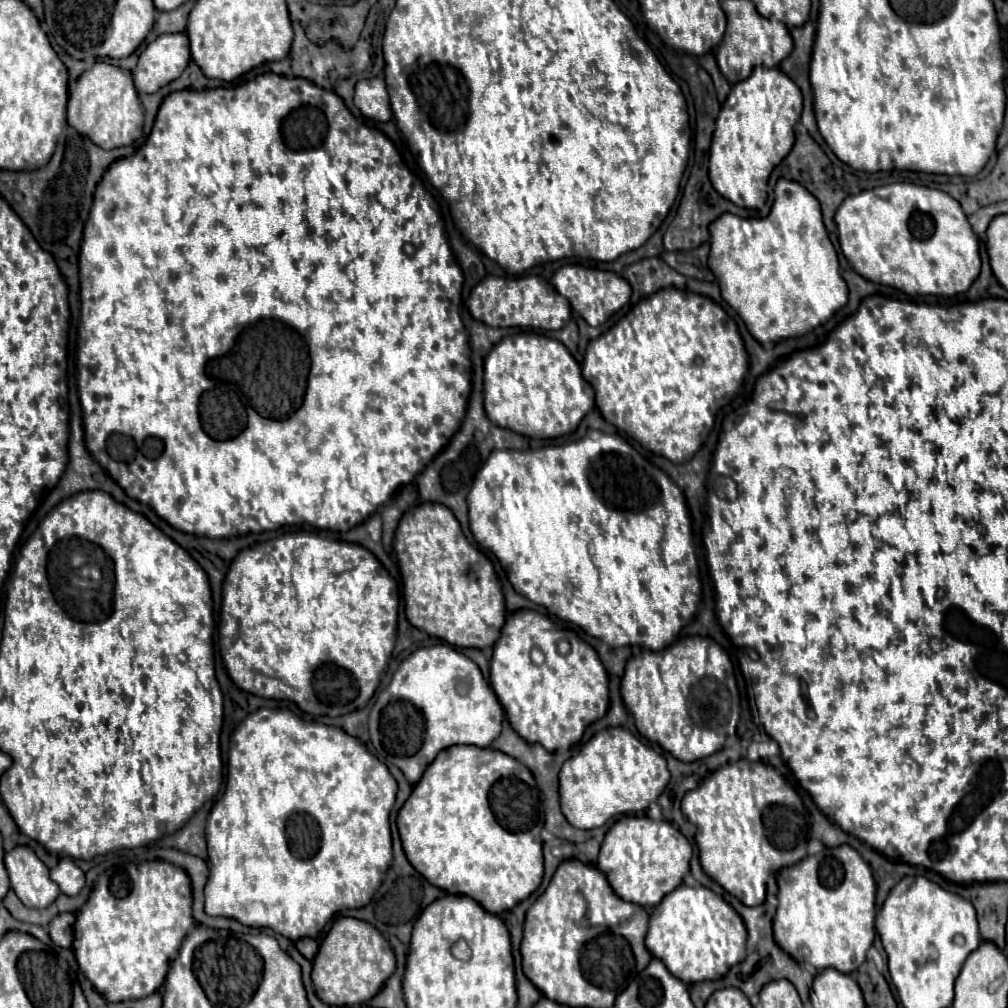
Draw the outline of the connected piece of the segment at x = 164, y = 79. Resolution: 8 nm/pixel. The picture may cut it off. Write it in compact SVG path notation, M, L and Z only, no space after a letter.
M162 34L162 36L158 36L140 54L138 66L132 72L134 74L136 90L138 92L146 92L146 94L158 92L162 86L166 86L172 80L180 78L180 74L184 72L184 68L188 66L188 62L190 62L190 42L188 42L188 36L186 34Z

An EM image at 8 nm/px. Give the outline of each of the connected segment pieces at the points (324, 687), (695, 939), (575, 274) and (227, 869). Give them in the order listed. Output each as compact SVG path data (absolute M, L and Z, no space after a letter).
M297 532L283 534L273 540L242 550L224 580L224 590L222 590L222 607L220 611L219 645L220 654L228 676L240 690L250 690L250 694L262 696L262 698L274 698L274 700L288 700L294 702L302 712L312 714L312 716L342 716L354 710L360 710L368 704L368 700L374 696L380 676L388 664L388 658L394 650L394 640L396 640L397 615L399 602L399 589L392 576L386 572L386 568L376 560L372 552L368 552L360 544L348 544L348 542L338 542L338 540L328 540L318 534L310 532Z
M682 884L652 910L646 948L684 984L718 980L746 958L746 928L738 912L718 894L704 886L690 888Z
M568 264L562 266L554 278L552 284L556 288L556 292L560 296L564 296L570 306L580 312L580 316L590 324L590 326L600 326L604 324L612 314L616 314L628 300L630 300L630 284L616 276L614 272L604 272L604 270L596 270L596 268L586 268L582 264Z
M260 708L246 716L242 724L230 738L228 752L228 778L224 796L212 808L206 822L206 840L208 840L208 858L210 858L210 878L206 884L206 914L234 918L244 926L254 928L272 928L274 932L294 940L300 938L318 938L324 930L326 922L332 920L342 910L364 908L370 904L374 892L382 884L382 876L386 874L392 862L392 836L390 836L390 810L396 802L398 784L388 772L388 768L372 756L366 746L348 736L342 728L326 726L320 722L306 722L294 716L290 710L280 708Z

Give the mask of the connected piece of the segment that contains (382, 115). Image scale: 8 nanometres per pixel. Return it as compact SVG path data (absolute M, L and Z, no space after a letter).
M376 76L370 80L360 80L356 84L354 104L360 108L360 112L366 118L372 118L378 122L392 120L388 88L386 88L386 82L382 76Z

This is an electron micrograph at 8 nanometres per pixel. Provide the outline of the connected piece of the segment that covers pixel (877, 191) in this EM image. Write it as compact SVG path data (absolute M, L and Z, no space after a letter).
M886 184L886 186L880 186L880 188L872 188L872 190L864 190L856 196L848 196L840 208L836 210L836 226L838 226L838 236L840 236L840 246L842 246L842 252L846 256L846 260L850 262L850 266L866 280L872 280L876 284L884 284L884 286L892 286L892 288L898 288L910 296L956 296L956 294L962 294L966 292L972 282L978 278L980 274L980 246L978 246L978 236L974 234L972 226L968 224L968 218L962 210L962 206L952 198L948 196L946 192L940 192L940 190L934 190L934 188L926 188L926 186L916 186L916 184Z

